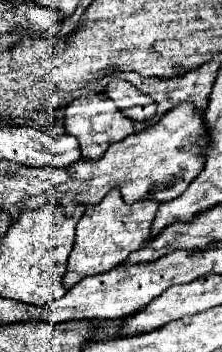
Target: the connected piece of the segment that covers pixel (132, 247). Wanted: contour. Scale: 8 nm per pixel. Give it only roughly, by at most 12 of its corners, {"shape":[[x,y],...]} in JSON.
{"shape":[[119,189],[87,207],[63,287],[125,263],[149,239],[155,201]]}

